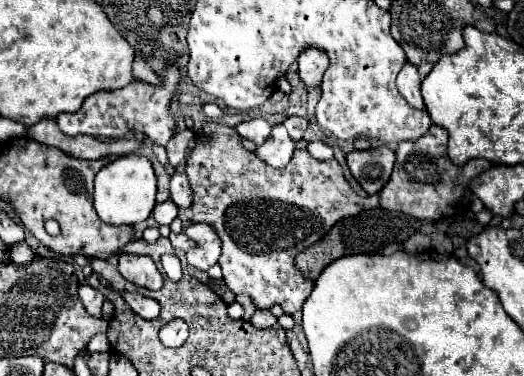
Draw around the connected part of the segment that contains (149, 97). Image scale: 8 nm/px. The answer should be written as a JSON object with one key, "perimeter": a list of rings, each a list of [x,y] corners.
{"perimeter":[[[172,66],[162,76],[164,86],[150,86],[146,82],[136,82],[114,92],[96,92],[84,100],[78,112],[60,114],[56,122],[66,136],[90,134],[96,138],[122,138],[130,130],[136,130],[136,132],[142,132],[144,136],[150,136],[154,144],[166,146],[166,142],[174,136],[178,126],[174,120],[174,114],[170,112],[170,104],[176,96],[178,80],[180,80],[180,72],[178,68]]]}

